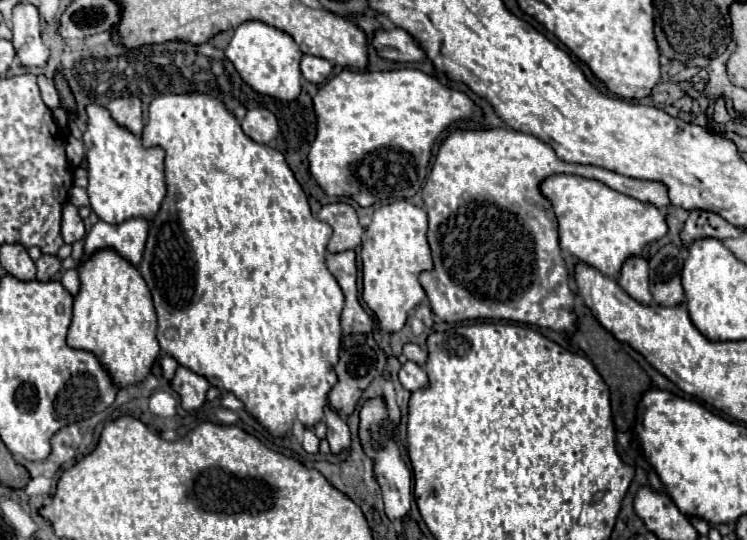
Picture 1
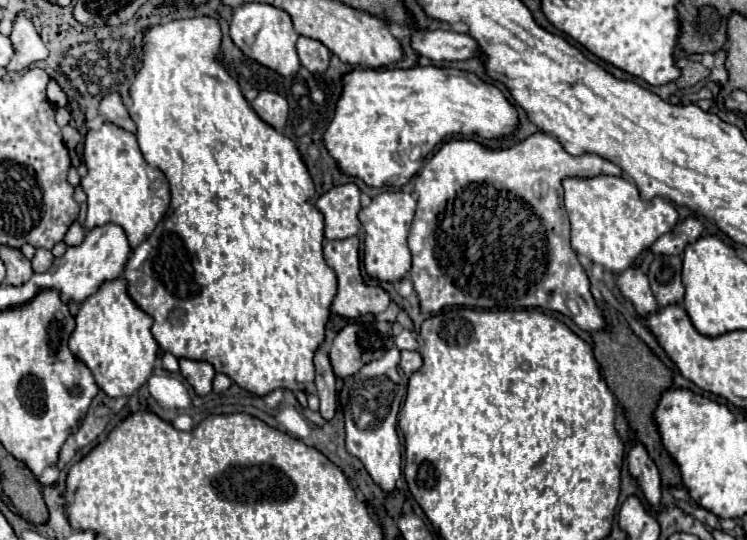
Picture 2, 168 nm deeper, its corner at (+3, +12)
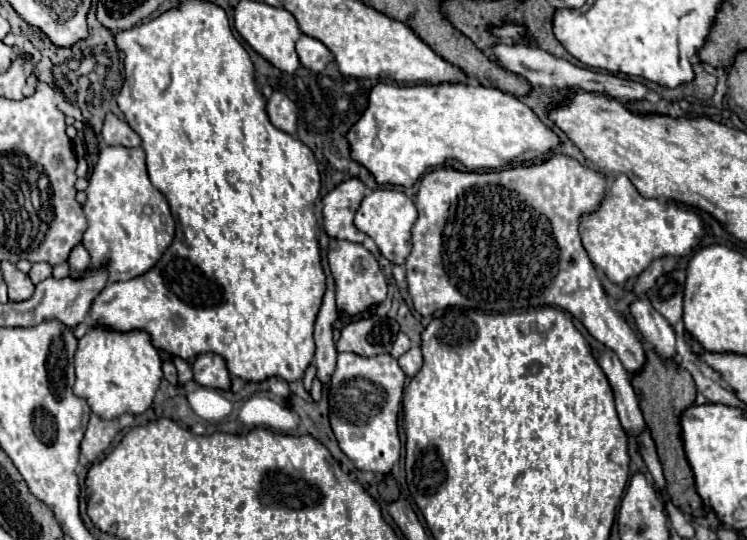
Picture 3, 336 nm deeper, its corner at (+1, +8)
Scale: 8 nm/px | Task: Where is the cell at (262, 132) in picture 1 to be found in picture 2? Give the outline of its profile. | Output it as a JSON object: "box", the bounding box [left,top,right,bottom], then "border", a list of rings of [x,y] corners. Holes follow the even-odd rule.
{"box":[250,90,288,130],"border":[[[264,90],[256,96],[256,100],[250,106],[272,128],[276,128],[276,130],[284,128],[286,118],[288,118],[288,104],[280,94]]]}

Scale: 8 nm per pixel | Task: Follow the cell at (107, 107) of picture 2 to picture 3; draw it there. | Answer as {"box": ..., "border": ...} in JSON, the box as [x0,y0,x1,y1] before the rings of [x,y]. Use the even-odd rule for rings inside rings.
{"box":[102,114,142,148],"border":[[[114,114],[106,116],[102,140],[108,146],[126,146],[126,148],[138,148],[142,144],[140,136],[124,120],[118,120]]]}

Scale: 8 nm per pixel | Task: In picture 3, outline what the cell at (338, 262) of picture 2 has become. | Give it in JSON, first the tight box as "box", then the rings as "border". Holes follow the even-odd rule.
{"box":[328,240,386,316],"border":[[[330,240],[328,262],[336,280],[336,304],[342,314],[354,316],[366,312],[372,304],[380,304],[386,298],[386,278],[378,260],[362,246],[348,240]]]}

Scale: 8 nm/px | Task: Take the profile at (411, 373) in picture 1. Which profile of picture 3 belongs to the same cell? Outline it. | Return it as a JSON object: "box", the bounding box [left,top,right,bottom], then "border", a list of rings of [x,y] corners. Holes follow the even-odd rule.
{"box":[398,346,422,378],"border":[[[418,346],[410,348],[406,354],[402,354],[402,356],[398,358],[398,364],[400,364],[400,368],[406,372],[406,376],[412,378],[412,376],[422,368],[422,352],[420,352],[420,348],[418,348]]]}

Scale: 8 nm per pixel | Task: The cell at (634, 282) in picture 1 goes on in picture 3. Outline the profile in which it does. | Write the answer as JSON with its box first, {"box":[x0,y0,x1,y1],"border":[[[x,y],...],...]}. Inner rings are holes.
{"box":[630,298,676,358],"border":[[[636,298],[636,302],[630,306],[630,312],[636,320],[638,330],[652,346],[652,350],[662,358],[672,358],[676,354],[674,328],[666,324],[666,320],[652,308],[652,304],[646,298]]]}

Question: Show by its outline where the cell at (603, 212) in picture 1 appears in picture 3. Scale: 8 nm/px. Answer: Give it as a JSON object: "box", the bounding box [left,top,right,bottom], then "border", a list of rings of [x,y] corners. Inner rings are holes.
{"box":[580,176,708,284],"border":[[[618,176],[610,187],[610,196],[598,212],[584,216],[580,224],[582,244],[594,262],[614,284],[624,284],[642,274],[656,258],[688,256],[708,232],[704,220],[672,200],[644,198],[626,176]]]}

